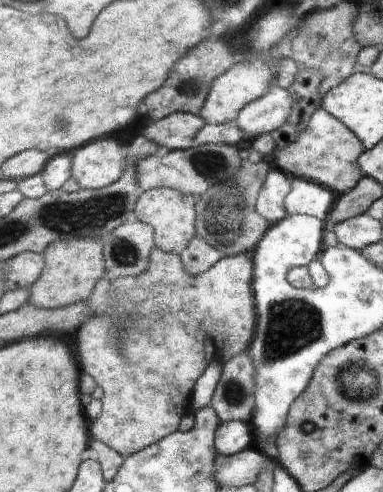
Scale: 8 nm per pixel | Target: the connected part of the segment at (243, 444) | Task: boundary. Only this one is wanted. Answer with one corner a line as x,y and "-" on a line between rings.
239,420
222,422
216,432
217,454
230,456
254,445
253,430
249,423

